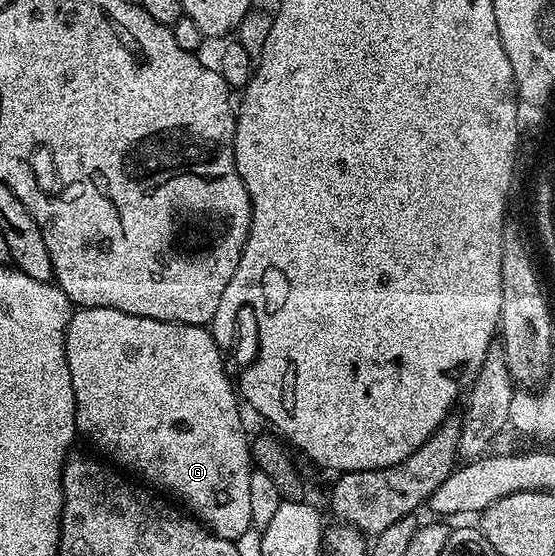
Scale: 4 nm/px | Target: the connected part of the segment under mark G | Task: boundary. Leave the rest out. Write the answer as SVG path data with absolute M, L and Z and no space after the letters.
M87 306L73 311L73 318L69 321L69 327L65 333L65 351L67 352L67 368L71 372L71 384L75 392L77 428L80 437L82 439L90 438L107 457L122 462L126 466L126 468L124 467L126 471L134 470L138 474L138 476L136 475L138 479L146 478L147 481L154 482L158 486L158 488L156 487L158 491L166 490L166 492L161 492L168 495L170 499L178 498L178 500L173 500L180 503L201 525L208 526L213 533L221 538L241 540L241 537L253 526L251 476L255 467L251 461L251 438L250 435L245 435L245 426L241 423L242 407L239 405L239 394L235 389L234 379L232 382L228 372L225 371L225 362L221 359L222 347L218 346L212 333L204 326L188 326L182 322L151 320L143 316L131 316L127 312L119 312L115 308Z

